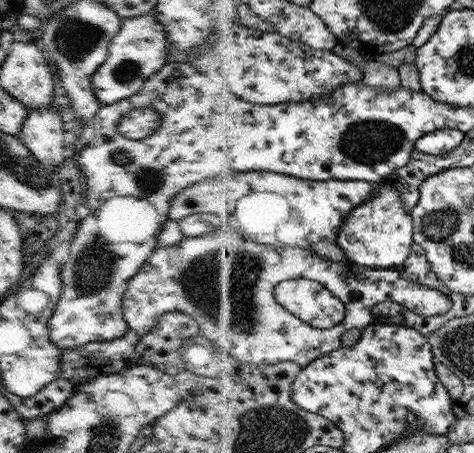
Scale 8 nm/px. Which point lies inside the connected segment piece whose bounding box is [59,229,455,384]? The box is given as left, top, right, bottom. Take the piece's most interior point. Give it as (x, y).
(228, 283)

